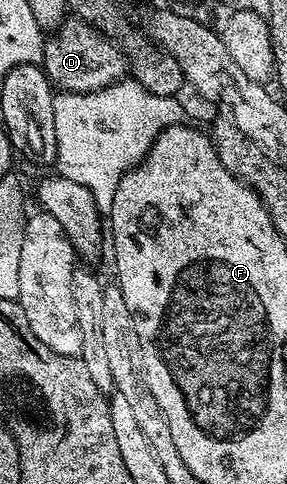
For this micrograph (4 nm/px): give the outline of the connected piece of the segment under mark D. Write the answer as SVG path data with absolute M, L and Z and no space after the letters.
M66 18L57 28L52 29L44 43L43 71L54 89L62 92L94 92L126 79L125 53L87 22Z

